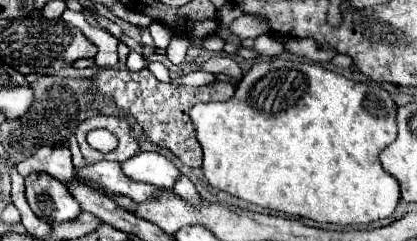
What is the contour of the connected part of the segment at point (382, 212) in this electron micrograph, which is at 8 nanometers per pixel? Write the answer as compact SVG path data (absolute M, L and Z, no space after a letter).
M271 59L253 65L229 101L195 105L191 119L203 147L207 181L247 203L335 225L391 217L399 203L399 183L379 163L379 153L397 137L397 107L377 83L357 83L315 63Z

